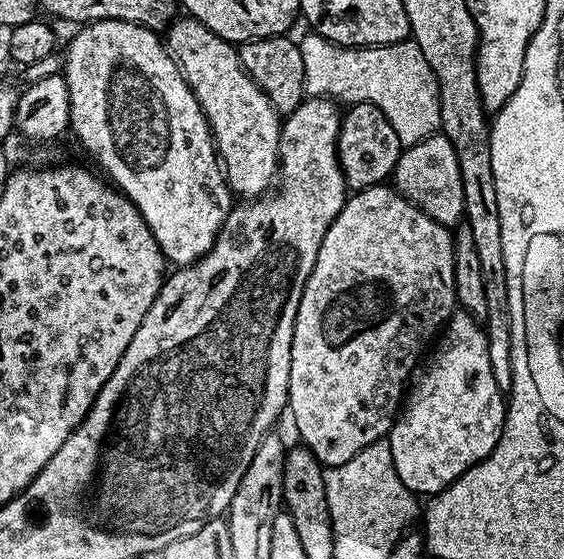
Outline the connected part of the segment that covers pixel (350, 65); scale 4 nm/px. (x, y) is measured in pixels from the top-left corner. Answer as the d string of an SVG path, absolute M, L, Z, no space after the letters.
M309 33L299 43L303 53L303 77L305 93L309 97L328 97L345 105L354 103L370 103L379 109L391 121L391 129L399 136L402 148L415 145L429 135L440 132L439 97L435 93L433 70L427 65L427 57L423 57L423 49L412 41L390 43L388 47L341 47L338 43L327 41L323 36Z

